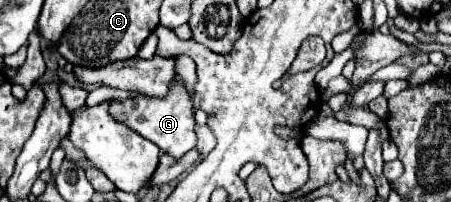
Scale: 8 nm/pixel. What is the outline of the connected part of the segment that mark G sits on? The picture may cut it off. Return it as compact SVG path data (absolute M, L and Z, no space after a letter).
M180 81L172 85L172 93L168 97L150 97L150 95L138 95L126 101L110 99L110 113L114 117L122 117L128 127L132 127L142 137L156 143L164 153L168 153L174 159L180 159L196 145L196 133L194 133L194 113L192 113L192 97L184 89Z

